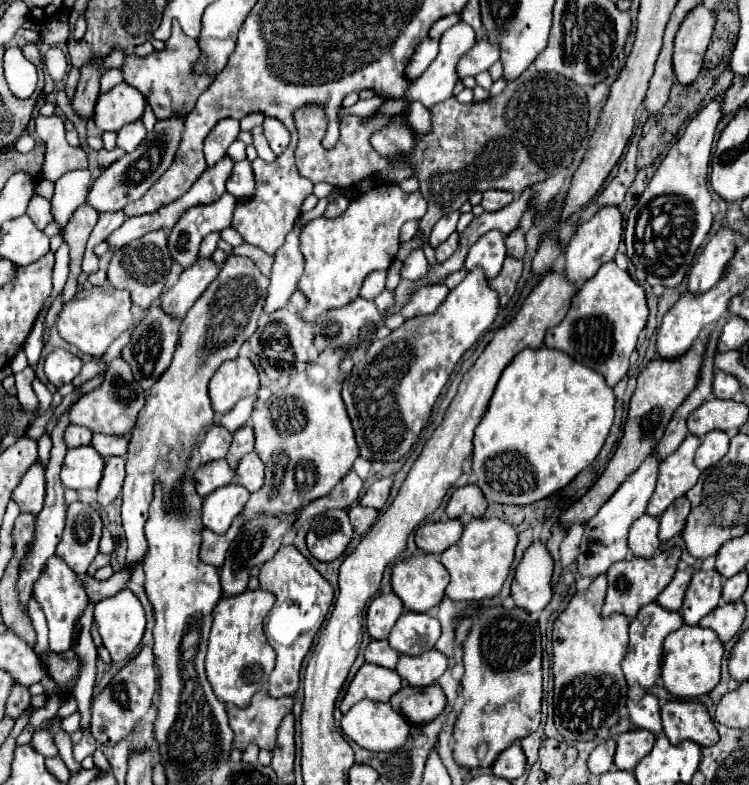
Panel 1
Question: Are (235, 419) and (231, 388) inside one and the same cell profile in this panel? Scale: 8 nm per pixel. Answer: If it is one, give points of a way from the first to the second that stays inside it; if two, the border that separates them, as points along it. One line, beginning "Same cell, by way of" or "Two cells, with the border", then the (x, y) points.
Two cells, with the border (216, 416), (227, 414), (228, 412), (230, 412), (230, 410), (233, 410), (235, 408), (235, 405), (242, 398), (254, 397), (255, 395), (257, 395)

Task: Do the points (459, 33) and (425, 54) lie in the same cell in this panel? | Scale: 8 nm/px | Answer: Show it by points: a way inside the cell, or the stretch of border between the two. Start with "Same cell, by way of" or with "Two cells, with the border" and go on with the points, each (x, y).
Two cells, with the border (410, 82), (420, 78), (426, 71), (426, 68), (436, 59), (438, 52), (440, 52), (440, 41)

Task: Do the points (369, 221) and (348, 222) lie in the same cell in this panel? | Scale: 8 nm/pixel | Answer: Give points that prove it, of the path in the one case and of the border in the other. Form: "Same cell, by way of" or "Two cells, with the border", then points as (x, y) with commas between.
Same cell, by way of (360, 228)

